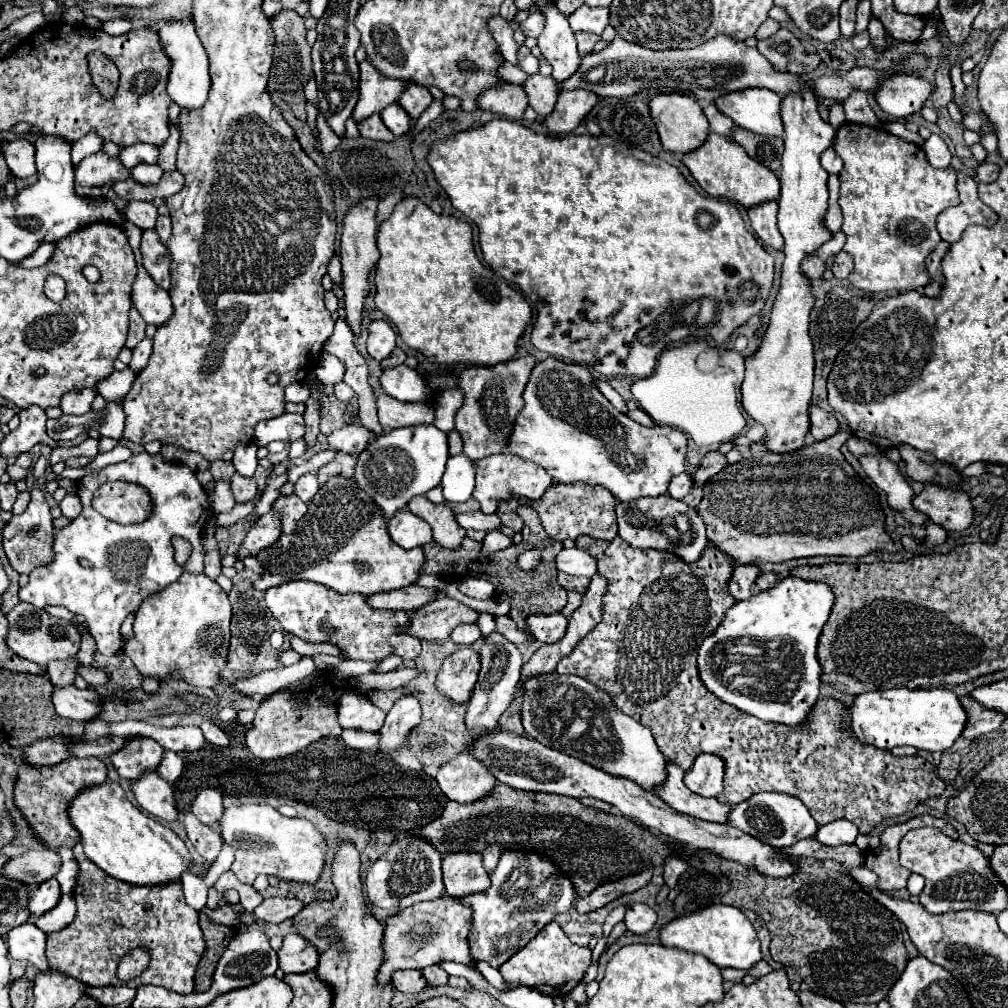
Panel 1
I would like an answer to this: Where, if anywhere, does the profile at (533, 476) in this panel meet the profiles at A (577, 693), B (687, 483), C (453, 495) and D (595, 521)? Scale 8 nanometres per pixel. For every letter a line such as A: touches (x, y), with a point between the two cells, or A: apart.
A: apart
B: apart
C: touches (474, 480)
D: touches (542, 494)

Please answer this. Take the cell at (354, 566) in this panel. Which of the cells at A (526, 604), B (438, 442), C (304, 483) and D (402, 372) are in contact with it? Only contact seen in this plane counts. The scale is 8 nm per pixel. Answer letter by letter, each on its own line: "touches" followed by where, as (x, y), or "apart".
A: touches (424, 560)
B: touches (371, 499)
C: touches (316, 492)
D: apart

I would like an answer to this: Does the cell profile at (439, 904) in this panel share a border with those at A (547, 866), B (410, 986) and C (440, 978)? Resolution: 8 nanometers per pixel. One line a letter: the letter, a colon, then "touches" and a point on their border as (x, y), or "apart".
A: touches (470, 928)
B: touches (403, 969)
C: touches (429, 965)

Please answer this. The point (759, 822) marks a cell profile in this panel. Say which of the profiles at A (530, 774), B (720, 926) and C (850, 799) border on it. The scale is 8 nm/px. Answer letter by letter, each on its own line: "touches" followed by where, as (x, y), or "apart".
A: touches (752, 836)
B: apart
C: touches (785, 794)

